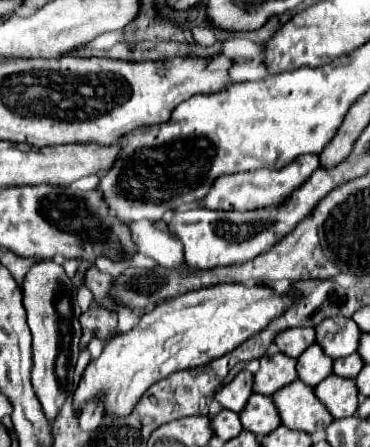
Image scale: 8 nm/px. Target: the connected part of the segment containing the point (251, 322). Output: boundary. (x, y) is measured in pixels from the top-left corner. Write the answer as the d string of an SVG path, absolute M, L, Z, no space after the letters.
M215 284L165 300L145 312L133 330L111 338L101 356L91 360L75 390L75 408L87 406L93 396L101 394L105 414L127 416L151 384L167 378L171 372L207 364L235 350L251 334L263 330L271 318L277 318L283 306L287 306L287 294L277 296L271 288L259 284Z

